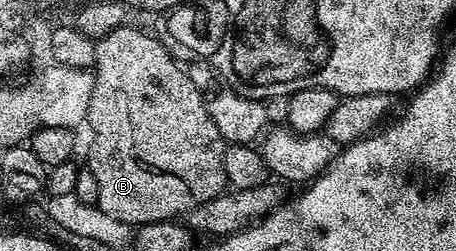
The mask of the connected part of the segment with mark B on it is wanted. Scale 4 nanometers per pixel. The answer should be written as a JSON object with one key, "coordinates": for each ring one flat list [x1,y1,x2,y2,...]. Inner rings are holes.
{"coordinates":[[121,24,94,42,94,87,86,122,94,133,88,168,96,176,97,207,131,228,150,222,181,219,192,208,227,189,224,156,228,145,220,136,198,86,181,70,161,37,153,38,134,26]]}

